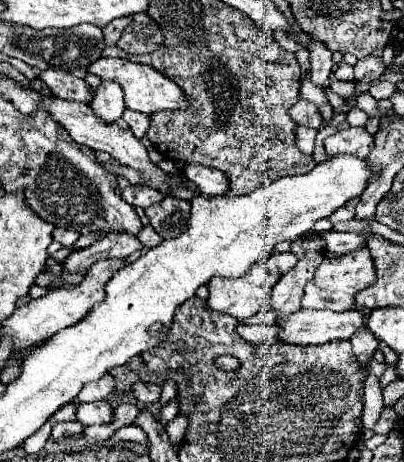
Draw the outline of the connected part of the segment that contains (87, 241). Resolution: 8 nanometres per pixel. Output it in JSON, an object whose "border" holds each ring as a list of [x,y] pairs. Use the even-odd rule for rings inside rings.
{"border":[[[104,232],[89,233],[88,235],[80,235],[78,241],[76,241],[76,243],[74,244],[73,252],[92,245],[96,241],[102,239],[104,236],[106,236],[106,233]]]}

